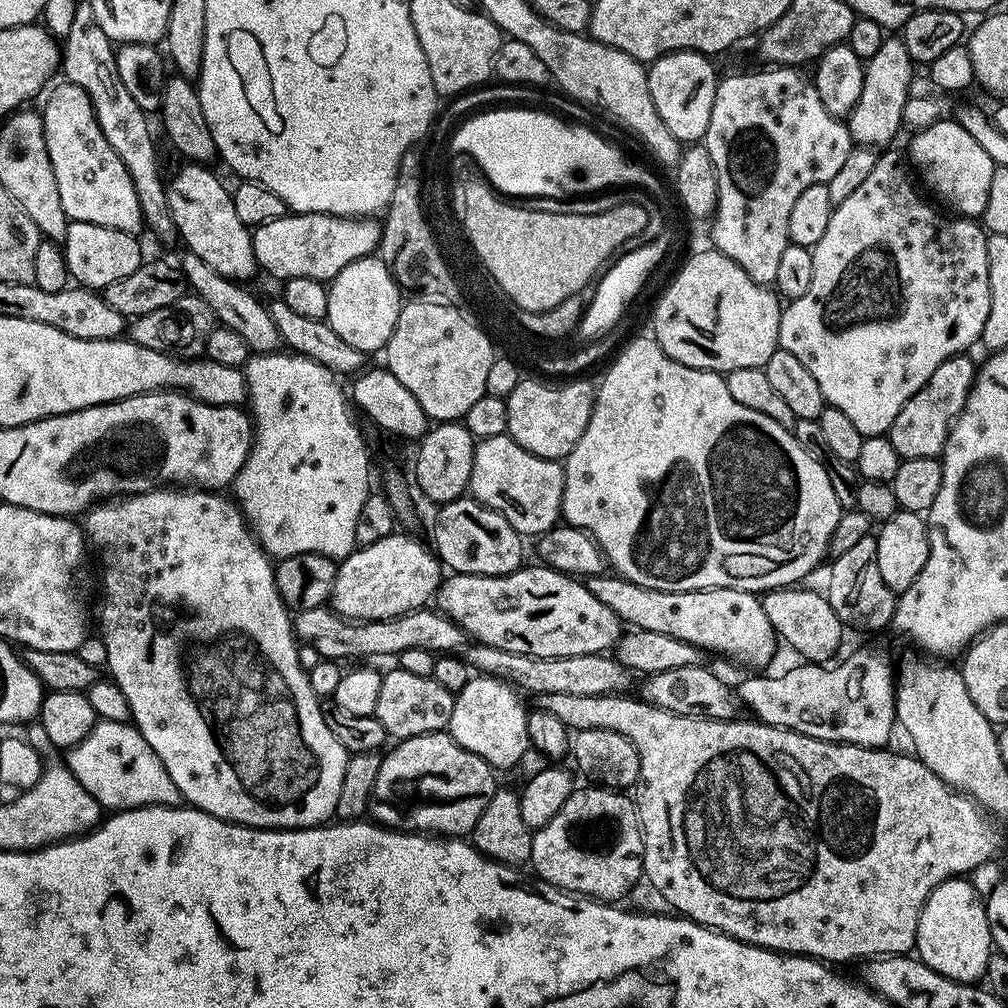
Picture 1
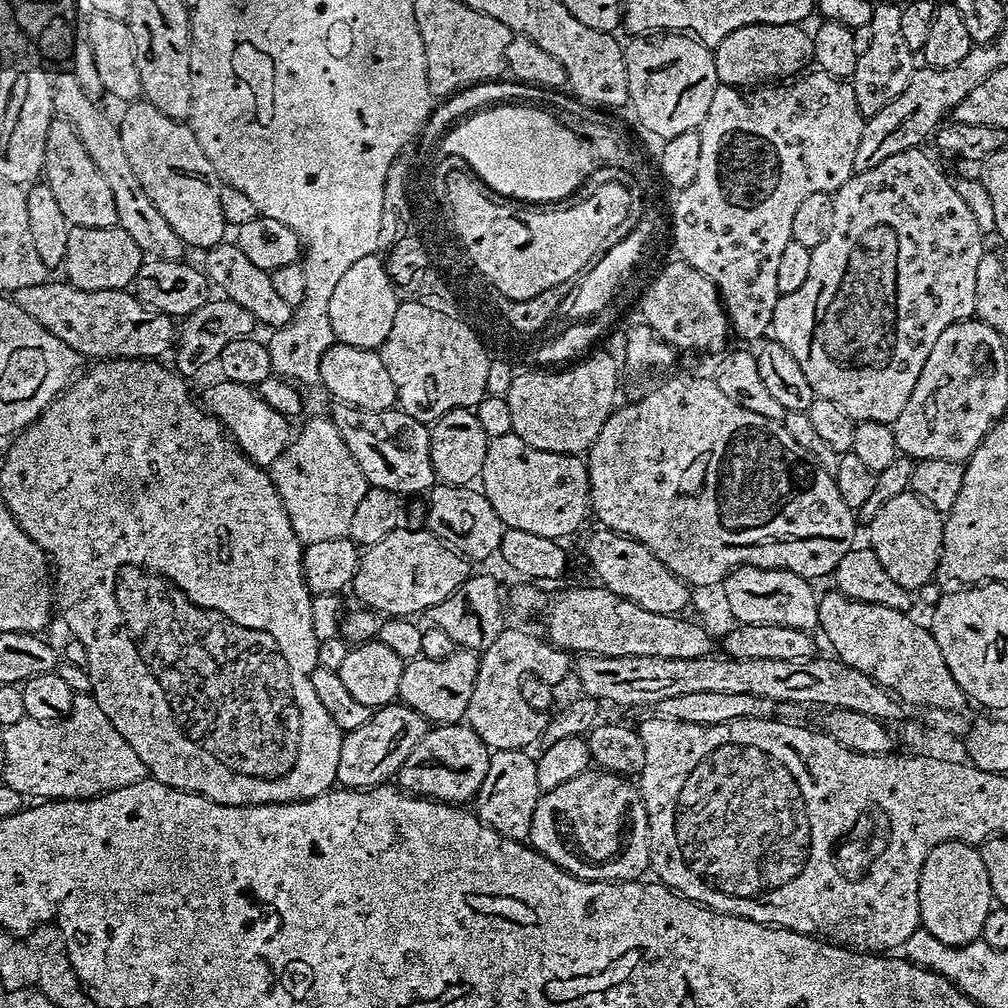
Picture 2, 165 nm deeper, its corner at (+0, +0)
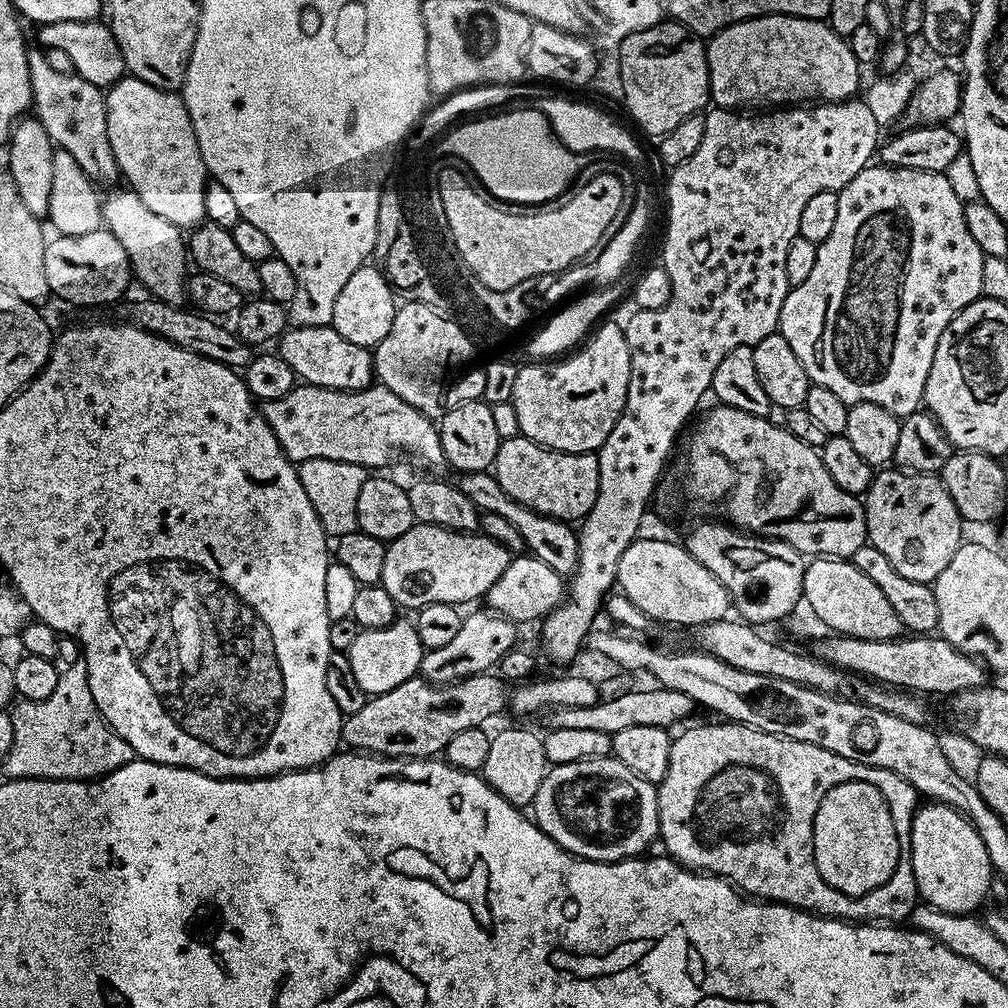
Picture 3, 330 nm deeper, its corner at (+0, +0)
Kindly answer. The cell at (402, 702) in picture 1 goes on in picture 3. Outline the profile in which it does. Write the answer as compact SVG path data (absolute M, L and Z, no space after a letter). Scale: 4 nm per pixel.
M491 610L467 613L462 622L462 630L447 646L427 649L420 663L419 675L429 680L431 684L456 684L471 676L483 672L492 672L503 658L513 648L517 647L516 631L518 625L514 620L507 620L505 616L498 616Z

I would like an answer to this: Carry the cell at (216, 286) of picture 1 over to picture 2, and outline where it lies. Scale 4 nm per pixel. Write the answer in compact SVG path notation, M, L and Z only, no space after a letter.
M65 72L53 79L53 113L57 119L66 121L74 129L86 147L91 161L106 178L106 182L110 185L110 194L114 194L116 222L119 228L126 230L126 234L134 238L134 242L145 257L153 260L184 260L186 256L184 240L178 238L178 234L174 234L174 226L166 222L158 206L150 202L146 190L142 190L142 182L138 182L130 162L127 161L117 121L114 118L112 120L97 104L99 103L79 86L76 76L72 73Z

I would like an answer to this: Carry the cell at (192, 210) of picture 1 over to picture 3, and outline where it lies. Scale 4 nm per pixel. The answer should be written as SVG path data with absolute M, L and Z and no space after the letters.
M125 74L117 84L114 84L111 88L107 89L105 95L105 110L106 130L108 131L107 142L110 146L110 150L113 151L113 156L116 159L121 177L126 181L126 184L128 180L127 187L131 189L131 191L136 192L138 198L142 198L142 202L146 202L146 206L149 210L154 210L154 214L159 214L161 218L166 218L166 222L170 222L175 228L181 230L191 230L195 228L197 224L205 219L206 186L208 185L210 177L208 175L208 169L204 166L202 154L198 150L194 126L190 122L190 114L184 105L183 95L177 94L176 92L167 92L158 86L150 86L150 82L142 82L136 76Z

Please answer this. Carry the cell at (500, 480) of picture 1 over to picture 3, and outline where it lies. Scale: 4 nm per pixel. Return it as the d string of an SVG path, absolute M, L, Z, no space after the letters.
M518 435L501 440L494 475L514 502L559 520L580 522L594 506L594 498L598 498L600 458L596 452L552 452Z

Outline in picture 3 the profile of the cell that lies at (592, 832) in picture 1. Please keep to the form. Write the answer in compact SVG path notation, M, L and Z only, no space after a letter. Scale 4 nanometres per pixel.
M591 756L549 767L530 812L536 825L572 856L609 864L647 853L652 839L659 837L656 789L615 756Z

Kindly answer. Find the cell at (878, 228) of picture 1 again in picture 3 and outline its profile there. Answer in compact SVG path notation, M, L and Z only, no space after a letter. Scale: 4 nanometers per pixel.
M869 166L863 168L845 188L840 189L838 219L834 222L834 230L830 230L830 238L818 245L818 259L814 261L814 270L806 278L806 282L789 287L788 297L786 302L782 302L780 315L779 335L784 336L786 342L790 342L790 350L798 354L798 362L802 362L812 384L826 386L826 390L838 394L838 398L842 398L842 402L849 406L874 402L874 406L882 406L890 410L890 414L901 418L909 416L921 407L926 378L930 374L930 362L934 362L934 350L938 350L938 338L942 338L946 326L950 326L950 322L961 310L981 299L984 291L982 266L985 254L978 242L974 242L974 237L966 226L964 206L965 201L960 200L958 194L954 194L943 172Z

